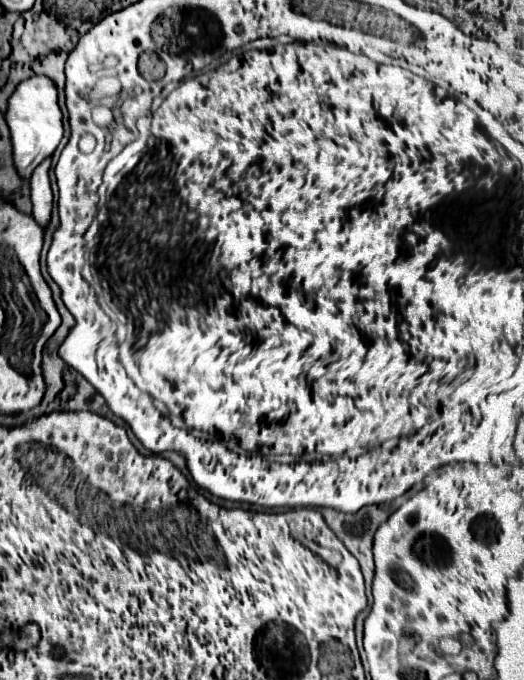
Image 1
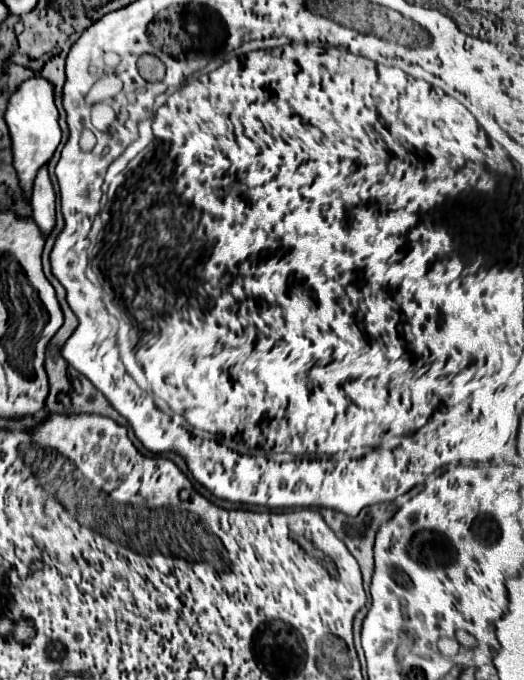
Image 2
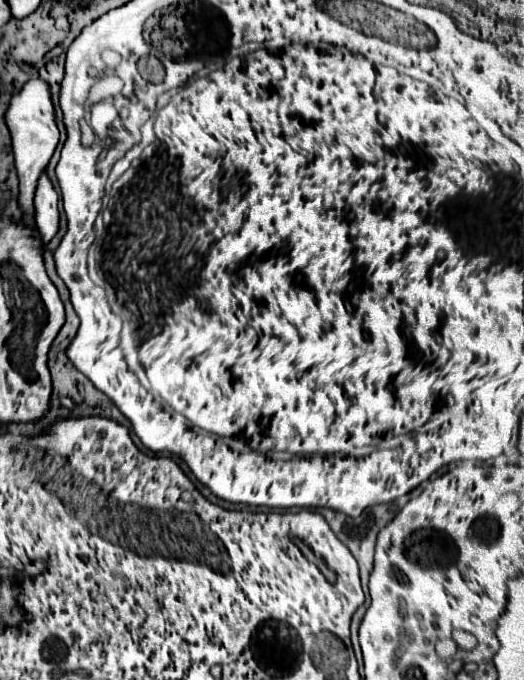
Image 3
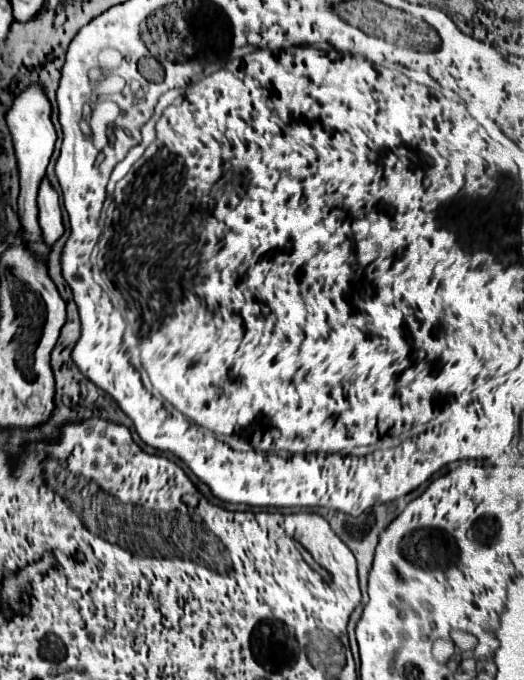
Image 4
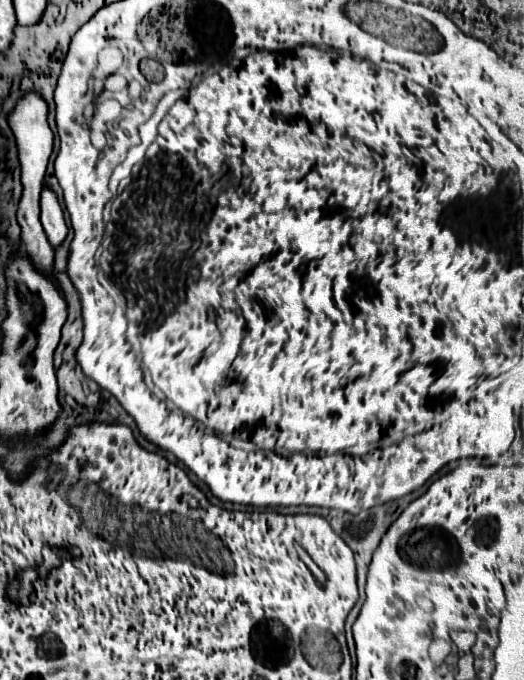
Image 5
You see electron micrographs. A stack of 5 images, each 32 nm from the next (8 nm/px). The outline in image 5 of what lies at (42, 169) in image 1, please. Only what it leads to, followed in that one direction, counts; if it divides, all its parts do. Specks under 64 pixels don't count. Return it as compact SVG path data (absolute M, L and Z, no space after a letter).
M44 184L42 192L40 192L40 222L42 222L42 228L46 232L46 238L52 246L58 246L64 236L68 234L68 228L66 228L66 222L62 218L62 208L58 204L58 198L56 194Z

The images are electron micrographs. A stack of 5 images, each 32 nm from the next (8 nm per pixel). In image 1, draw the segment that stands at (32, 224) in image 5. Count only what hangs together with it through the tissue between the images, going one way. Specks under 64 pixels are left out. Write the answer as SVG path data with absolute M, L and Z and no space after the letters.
M32 76L20 82L14 94L10 96L6 122L12 132L16 170L24 180L28 180L28 176L32 174L32 168L36 168L36 164L40 164L40 160L44 160L46 156L52 156L52 152L56 150L56 146L64 136L62 110L58 106L56 84L48 76Z

